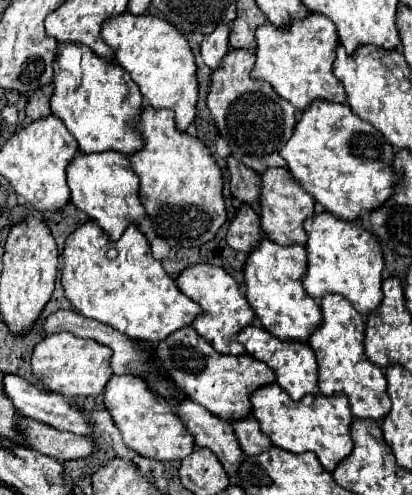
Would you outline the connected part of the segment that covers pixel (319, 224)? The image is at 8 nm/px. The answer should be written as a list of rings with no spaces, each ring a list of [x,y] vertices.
[[[325,212],[307,220],[305,230],[309,236],[305,246],[309,266],[303,278],[307,294],[315,300],[321,300],[327,294],[341,294],[359,314],[375,312],[383,300],[381,282],[385,260],[379,242],[363,228],[361,220],[347,222]]]

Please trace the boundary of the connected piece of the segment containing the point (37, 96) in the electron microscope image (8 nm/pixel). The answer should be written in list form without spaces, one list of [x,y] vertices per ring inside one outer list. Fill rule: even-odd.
[[[47,84],[43,86],[43,90],[37,90],[29,102],[27,102],[27,116],[31,120],[41,120],[41,118],[47,118],[51,114],[51,108],[49,108],[49,100],[53,96],[53,84]]]

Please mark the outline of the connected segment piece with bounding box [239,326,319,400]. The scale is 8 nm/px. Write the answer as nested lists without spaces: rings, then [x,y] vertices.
[[[247,326],[241,334],[239,334],[239,342],[247,348],[249,356],[253,356],[255,360],[265,362],[277,376],[277,384],[287,390],[287,394],[293,400],[301,400],[307,394],[317,394],[319,386],[317,386],[317,360],[313,350],[307,344],[301,342],[283,342],[279,338],[275,338],[273,334],[269,334],[265,328],[259,326]]]

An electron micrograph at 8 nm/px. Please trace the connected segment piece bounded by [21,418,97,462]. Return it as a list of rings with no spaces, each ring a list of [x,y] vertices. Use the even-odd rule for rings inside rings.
[[[23,418],[21,428],[29,448],[39,450],[45,456],[51,456],[59,462],[87,458],[97,450],[89,438],[75,436],[71,432],[59,432],[51,426],[43,426],[41,422],[35,422],[33,418]]]

